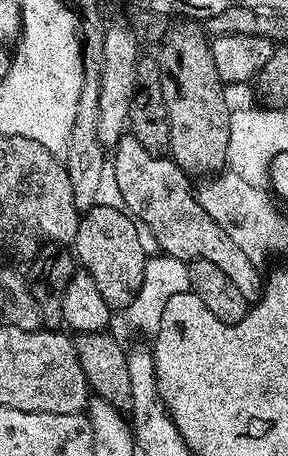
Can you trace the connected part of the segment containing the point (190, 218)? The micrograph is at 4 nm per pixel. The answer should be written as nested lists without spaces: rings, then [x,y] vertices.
[[[127,134],[121,136],[112,149],[112,176],[113,172],[114,184],[122,195],[125,211],[141,221],[144,228],[146,223],[145,231],[154,235],[155,242],[162,247],[159,249],[165,255],[187,262],[212,262],[220,266],[228,278],[232,278],[232,283],[238,287],[240,294],[244,294],[247,302],[256,302],[262,297],[264,276],[258,273],[259,265],[254,257],[244,254],[208,216],[198,200],[195,185],[190,185],[191,177],[174,159],[144,150],[133,134]]]

